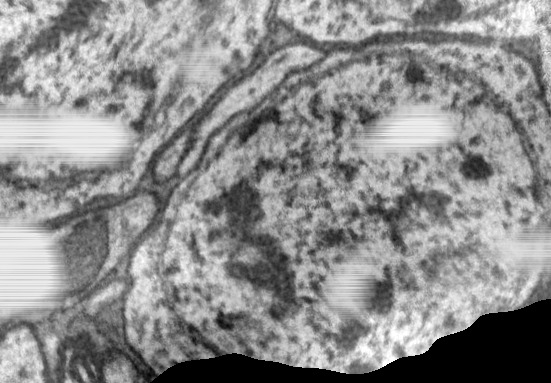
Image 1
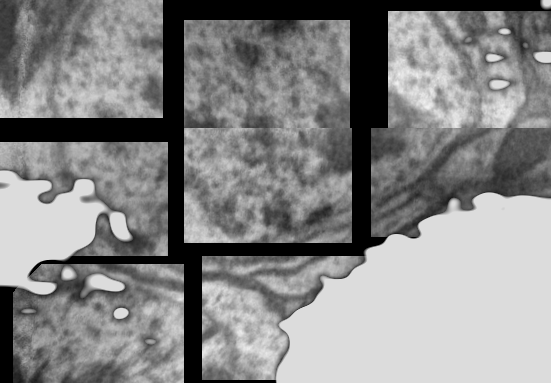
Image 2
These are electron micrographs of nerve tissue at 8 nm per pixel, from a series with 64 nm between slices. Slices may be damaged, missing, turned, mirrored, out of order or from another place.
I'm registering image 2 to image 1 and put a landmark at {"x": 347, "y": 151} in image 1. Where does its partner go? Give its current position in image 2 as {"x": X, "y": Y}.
{"x": 229, "y": 168}

